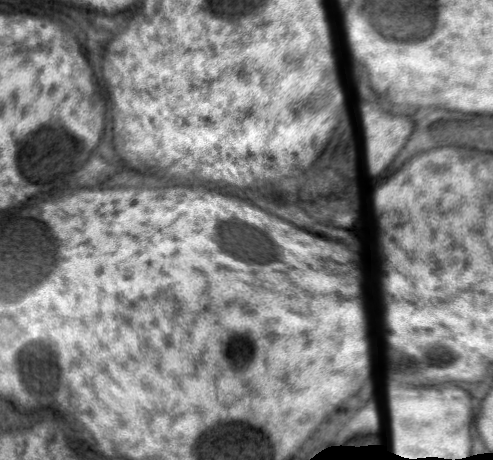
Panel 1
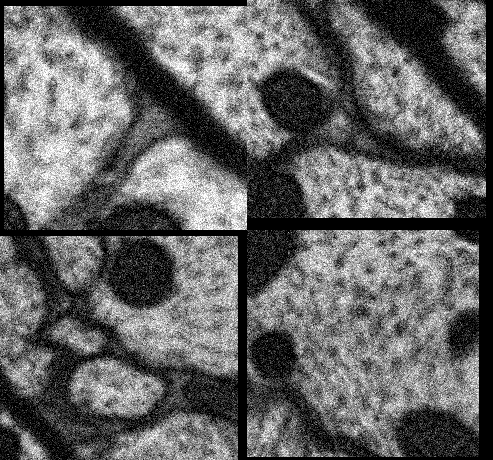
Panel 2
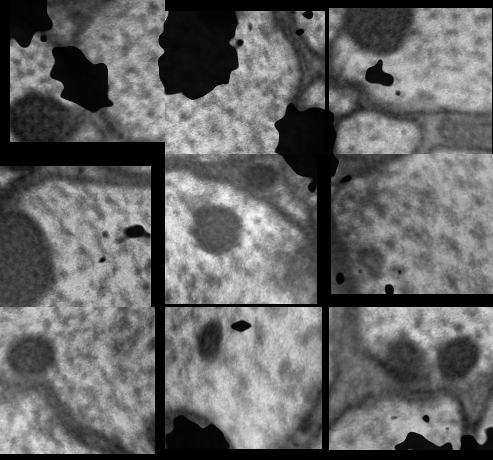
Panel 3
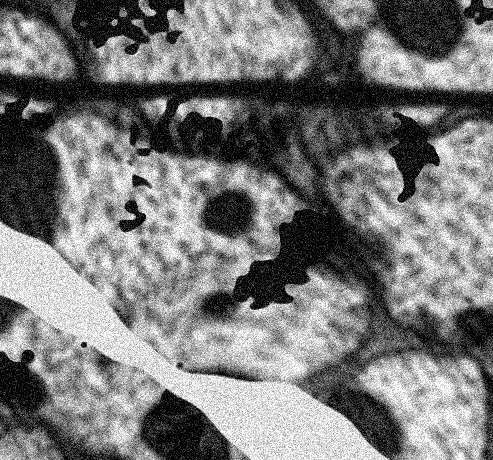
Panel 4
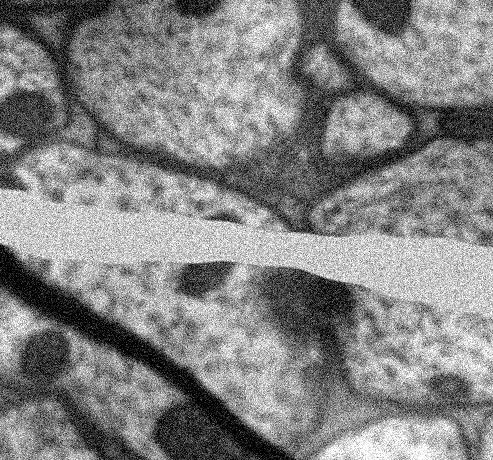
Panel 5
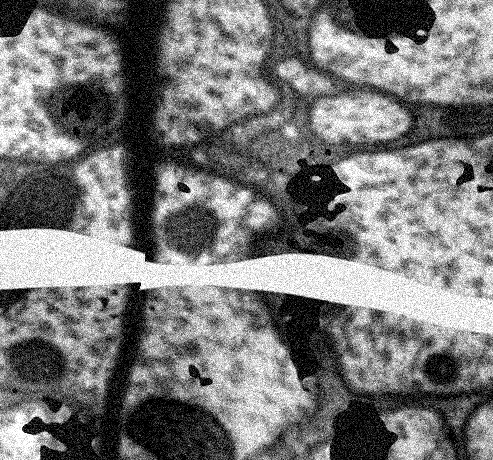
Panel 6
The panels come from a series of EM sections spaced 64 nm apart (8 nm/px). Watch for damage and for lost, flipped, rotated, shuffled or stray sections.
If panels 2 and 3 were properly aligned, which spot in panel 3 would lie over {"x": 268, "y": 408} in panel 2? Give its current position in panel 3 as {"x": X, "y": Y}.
{"x": 18, "y": 404}

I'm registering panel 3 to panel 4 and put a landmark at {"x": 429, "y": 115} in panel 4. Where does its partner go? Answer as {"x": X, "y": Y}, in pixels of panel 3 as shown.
{"x": 401, "y": 150}

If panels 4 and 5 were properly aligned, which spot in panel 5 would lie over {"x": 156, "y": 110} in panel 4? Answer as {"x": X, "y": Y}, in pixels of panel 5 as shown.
{"x": 145, "y": 143}

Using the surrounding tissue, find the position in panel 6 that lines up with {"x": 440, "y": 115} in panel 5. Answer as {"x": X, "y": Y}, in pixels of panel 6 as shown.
{"x": 448, "y": 113}

